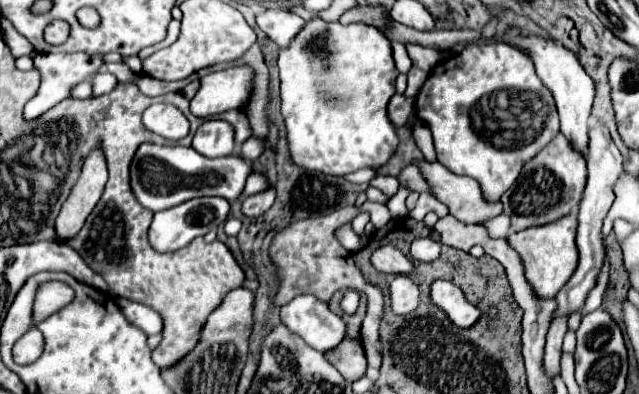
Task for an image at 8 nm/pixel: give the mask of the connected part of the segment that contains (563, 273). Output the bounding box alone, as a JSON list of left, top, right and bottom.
[508,215,578,299]

